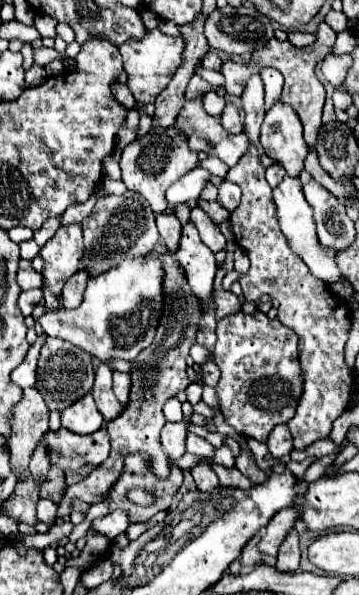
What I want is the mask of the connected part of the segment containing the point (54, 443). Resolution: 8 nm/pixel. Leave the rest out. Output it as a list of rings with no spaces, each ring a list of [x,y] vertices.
[[[66,428],[44,434],[50,446],[50,464],[58,464],[62,470],[78,470],[82,464],[102,464],[110,454],[110,438],[102,428],[94,434],[80,436]]]

